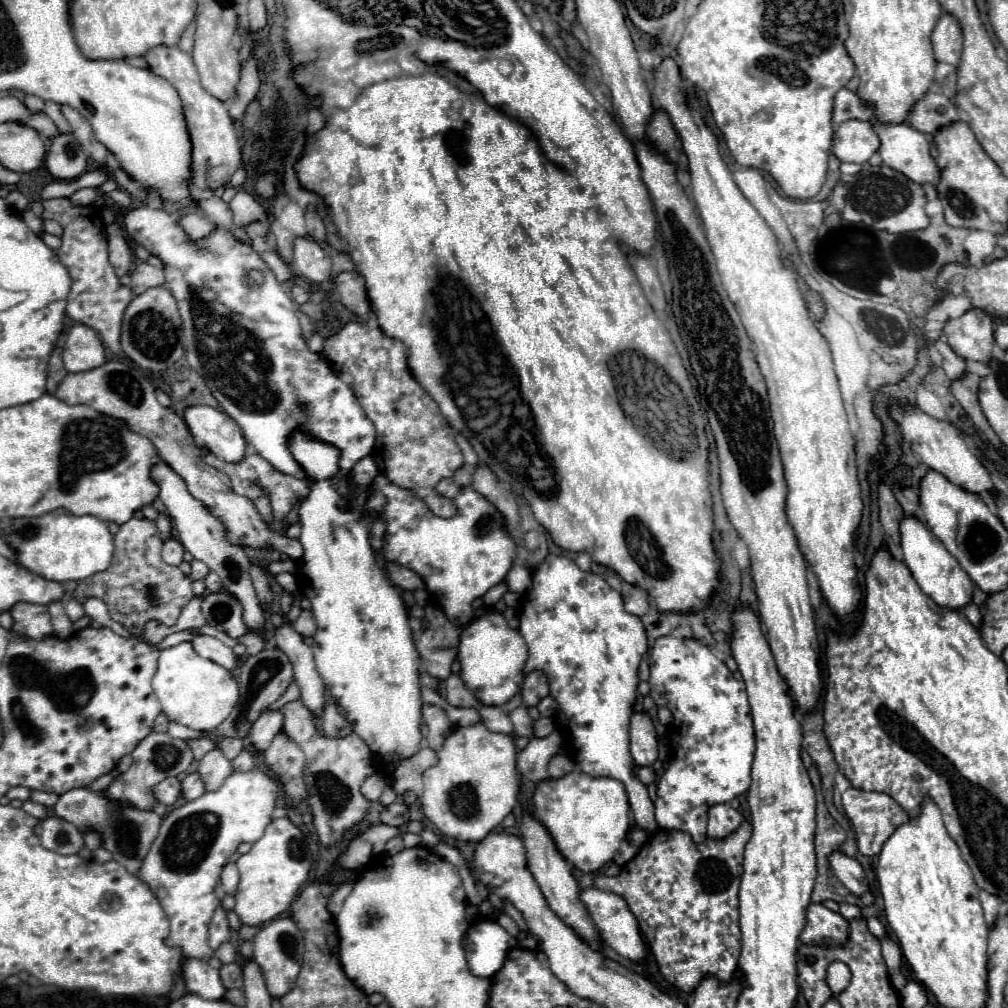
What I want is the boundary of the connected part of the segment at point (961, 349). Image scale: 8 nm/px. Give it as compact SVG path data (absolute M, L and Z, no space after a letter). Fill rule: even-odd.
M969 309L963 317L945 323L943 337L965 361L987 363L993 355L993 317L981 309Z

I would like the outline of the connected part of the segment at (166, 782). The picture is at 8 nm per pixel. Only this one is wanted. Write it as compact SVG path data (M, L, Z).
M177 777L163 779L161 783L157 783L157 787L153 787L153 795L163 805L175 805L181 795L181 781Z

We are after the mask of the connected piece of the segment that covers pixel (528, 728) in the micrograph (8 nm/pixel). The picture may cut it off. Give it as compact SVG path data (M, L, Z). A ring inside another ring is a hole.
M517 707L515 711L509 713L509 717L513 721L517 737L533 737L533 719L529 717L525 707Z

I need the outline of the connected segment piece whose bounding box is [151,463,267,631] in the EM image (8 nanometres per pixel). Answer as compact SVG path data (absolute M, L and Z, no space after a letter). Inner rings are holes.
M159 463L151 469L151 477L159 483L161 491L159 491L159 499L165 503L171 519L173 519L173 533L175 537L181 541L181 545L199 561L203 561L211 571L215 571L219 577L221 577L221 583L223 583L223 589L229 591L231 595L237 595L237 601L241 603L243 607L243 619L245 619L245 627L249 631L265 631L265 613L259 605L259 599L257 599L257 593L253 589L253 583L251 583L251 577L249 577L249 559L245 555L245 549L239 547L239 545L231 545L225 537L225 527L223 523L211 515L207 511L207 507L193 499L191 493L187 491L187 485L185 481L167 465L167 463Z

